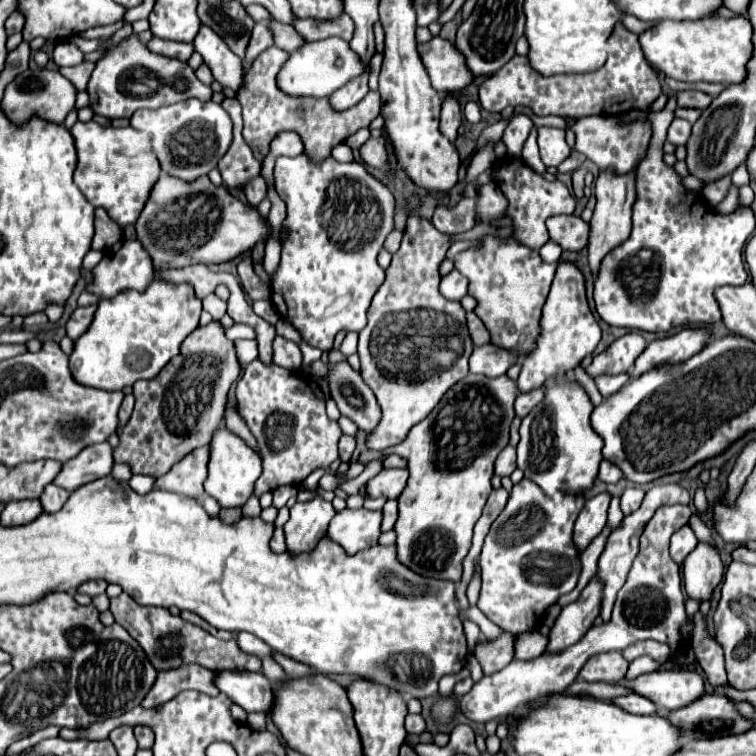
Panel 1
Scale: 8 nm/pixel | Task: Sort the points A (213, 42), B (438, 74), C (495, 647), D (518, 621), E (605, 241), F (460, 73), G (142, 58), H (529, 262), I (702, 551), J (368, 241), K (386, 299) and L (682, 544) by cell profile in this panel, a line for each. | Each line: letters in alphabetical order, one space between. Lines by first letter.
A
B F
C
D
E
G
H
I
J
K
L

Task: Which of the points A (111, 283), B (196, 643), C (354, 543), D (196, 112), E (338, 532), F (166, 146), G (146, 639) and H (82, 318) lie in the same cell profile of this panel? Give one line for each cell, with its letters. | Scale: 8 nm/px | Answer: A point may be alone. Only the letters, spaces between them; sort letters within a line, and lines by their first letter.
A
B G
C E
D F
H

